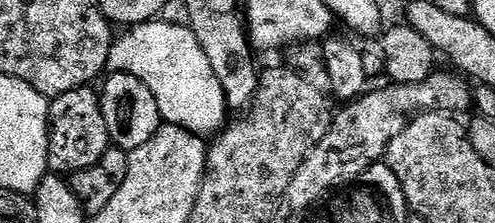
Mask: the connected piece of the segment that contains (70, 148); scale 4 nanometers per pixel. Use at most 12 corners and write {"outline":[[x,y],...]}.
{"outline":[[66,91],[48,110],[48,167],[71,175],[110,147],[100,93]]}

